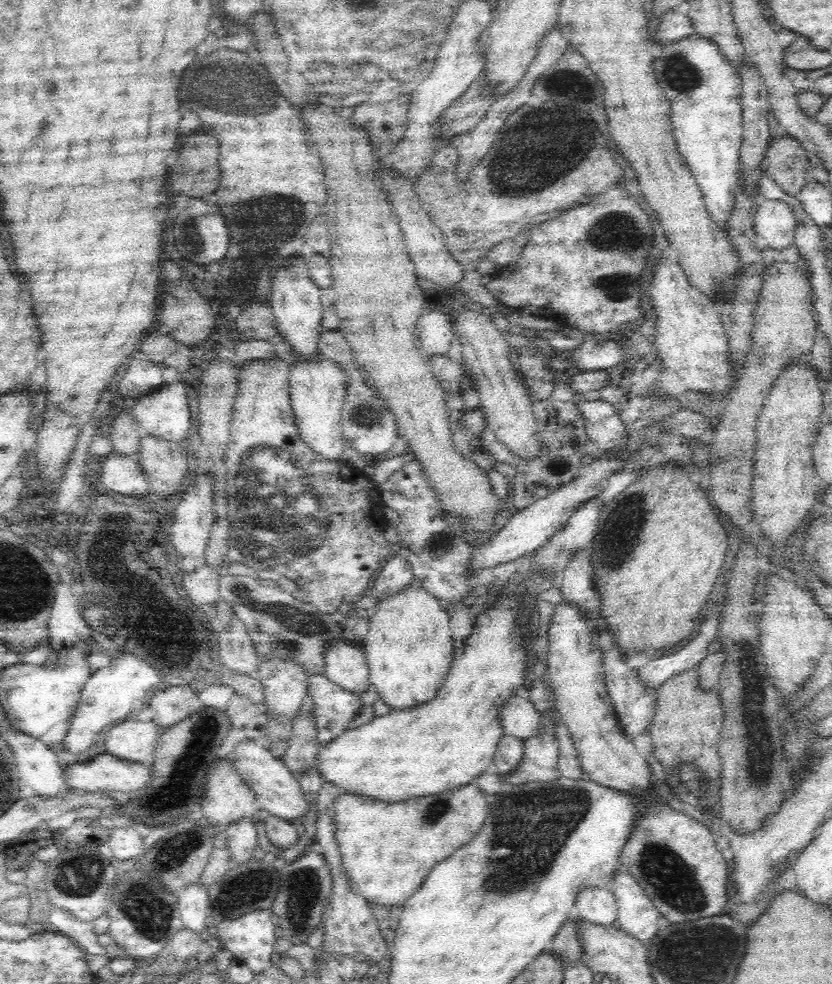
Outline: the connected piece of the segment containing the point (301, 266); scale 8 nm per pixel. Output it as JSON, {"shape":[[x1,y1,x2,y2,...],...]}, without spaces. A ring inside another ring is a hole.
{"shape":[[296,257,287,271,280,267,272,279,270,306,276,321,276,332,290,345,291,354,297,356,297,360,320,356,320,335,324,332,322,318,326,309,320,302,320,289,312,282,306,260,302,260,302,257]]}

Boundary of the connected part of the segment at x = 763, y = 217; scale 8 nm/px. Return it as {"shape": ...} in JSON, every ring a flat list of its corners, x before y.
{"shape":[[780,200,760,201,752,222,752,229,763,247,784,250,794,244,796,217,790,207]]}

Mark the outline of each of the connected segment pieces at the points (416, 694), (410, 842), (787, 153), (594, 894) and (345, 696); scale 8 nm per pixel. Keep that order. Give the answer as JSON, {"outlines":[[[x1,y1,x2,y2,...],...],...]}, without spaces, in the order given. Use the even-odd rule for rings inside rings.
{"outlines":[[[394,553,382,567,369,593,374,596,377,605,369,616,369,631,359,643,369,668,369,681,378,692,379,698,392,711,413,709,436,698,443,682,448,678,454,660,450,616,444,610,443,602,430,595,426,589,414,584,413,573,408,562,398,553]],[[473,782,456,792,398,804,364,800,354,794,339,796,334,804,334,837,346,881,352,891,364,897,370,908,381,906,394,916,438,863,476,836,486,816,485,795]],[[790,135,765,153,766,173,784,193,795,197,809,178,809,155]],[[582,886,576,894,574,906,580,919,602,926,616,923,616,899,609,886]],[[324,674,308,676,306,688,314,703,316,740,324,744,346,732,348,722,362,706,361,697,334,684]]]}

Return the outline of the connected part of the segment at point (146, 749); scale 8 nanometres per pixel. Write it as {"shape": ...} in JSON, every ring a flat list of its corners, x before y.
{"shape":[[130,716,114,728,108,728,99,741,103,745,104,753,124,761,150,764,161,733,154,720,140,722]]}

